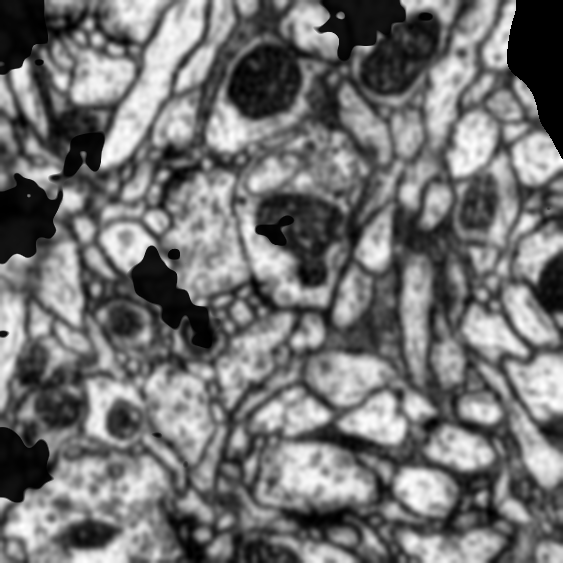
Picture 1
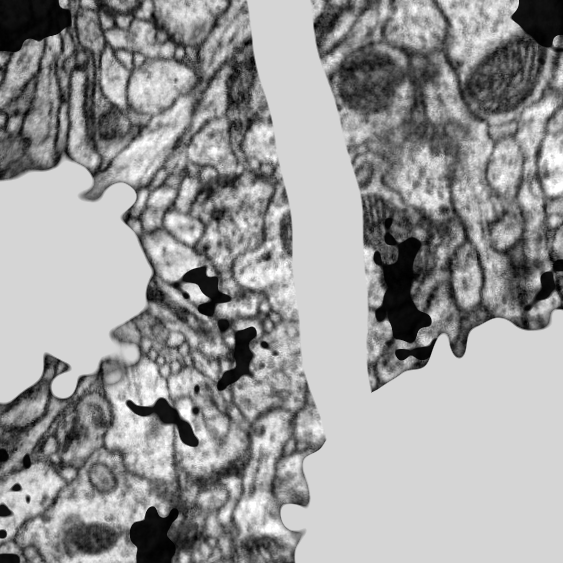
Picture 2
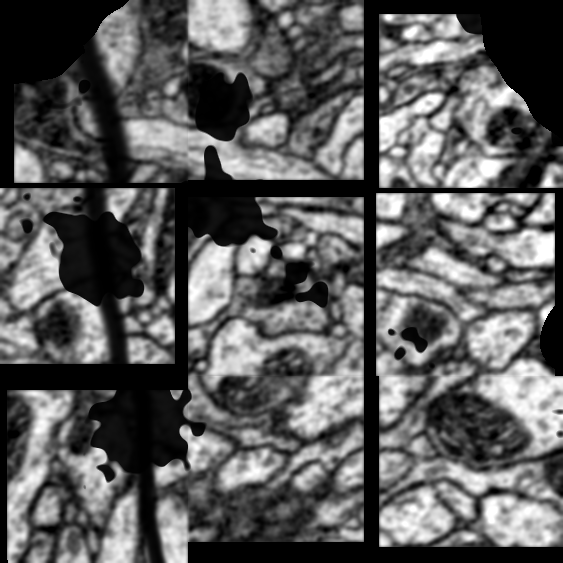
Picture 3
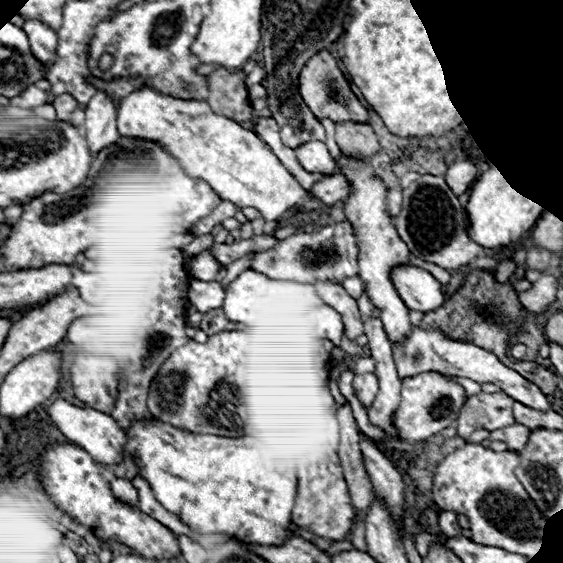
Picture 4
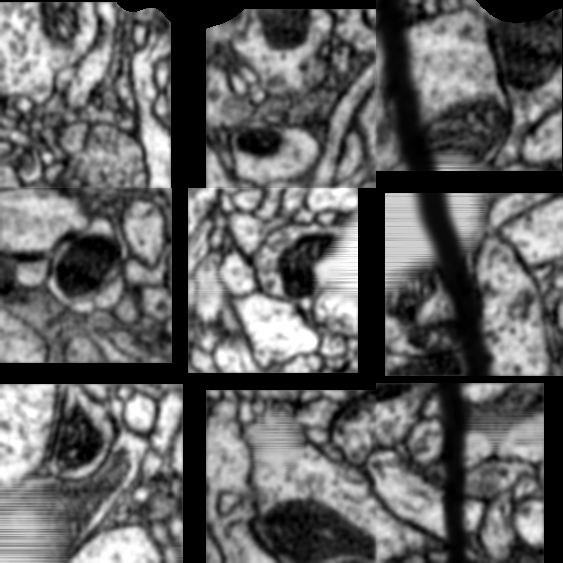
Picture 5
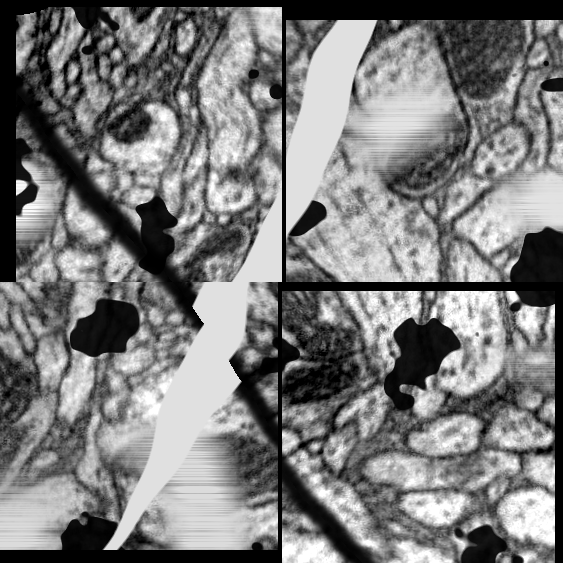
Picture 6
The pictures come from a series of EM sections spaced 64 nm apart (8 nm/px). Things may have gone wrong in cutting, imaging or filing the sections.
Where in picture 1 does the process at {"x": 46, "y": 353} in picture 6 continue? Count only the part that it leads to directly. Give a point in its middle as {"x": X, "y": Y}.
{"x": 41, "y": 322}

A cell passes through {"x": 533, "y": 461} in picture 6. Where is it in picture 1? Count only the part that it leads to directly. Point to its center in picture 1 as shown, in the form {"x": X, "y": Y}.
{"x": 483, "y": 408}

